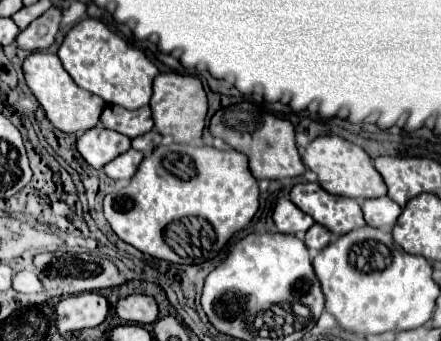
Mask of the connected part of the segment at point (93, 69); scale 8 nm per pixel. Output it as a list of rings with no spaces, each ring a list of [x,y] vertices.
[[[85,18],[75,24],[67,32],[57,56],[77,86],[97,94],[107,104],[117,104],[127,110],[149,104],[151,82],[159,74],[157,66],[149,62],[139,48],[129,46],[125,40],[113,34],[101,20]]]

